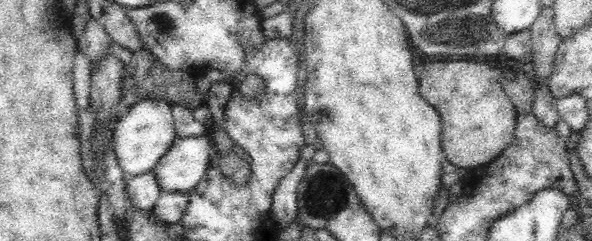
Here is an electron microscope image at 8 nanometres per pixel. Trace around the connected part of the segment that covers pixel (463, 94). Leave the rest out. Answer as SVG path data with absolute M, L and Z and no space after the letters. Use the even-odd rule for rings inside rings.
M478 61L424 63L419 94L442 115L442 147L447 160L468 170L496 159L514 139L515 106L499 82L500 69Z

